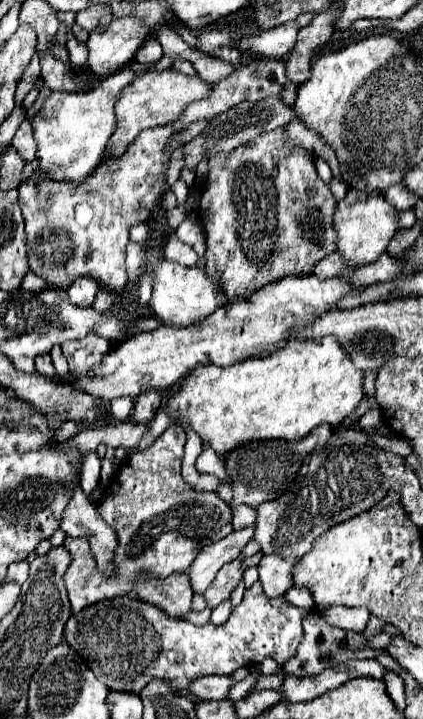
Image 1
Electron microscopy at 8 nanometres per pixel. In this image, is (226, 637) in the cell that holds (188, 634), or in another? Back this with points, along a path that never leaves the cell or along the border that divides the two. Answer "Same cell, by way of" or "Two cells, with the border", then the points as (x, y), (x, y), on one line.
Same cell, by way of (195, 638)

